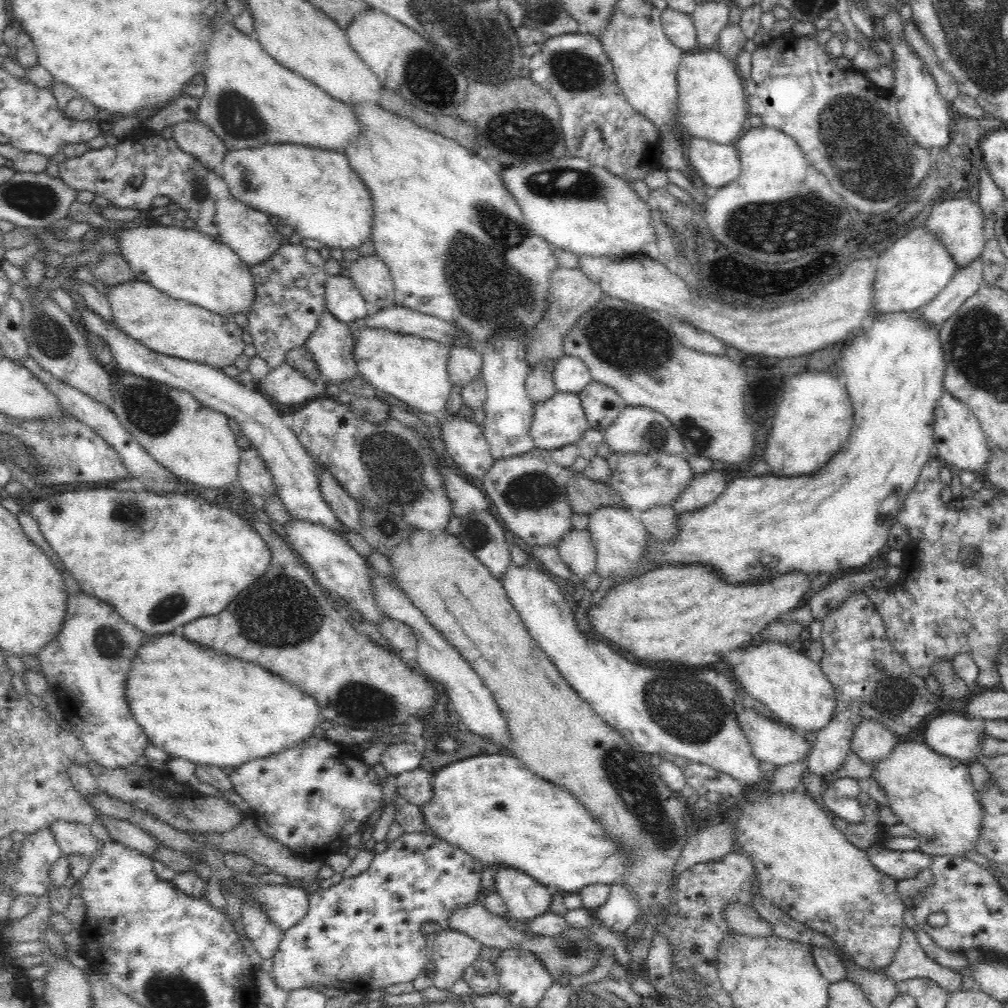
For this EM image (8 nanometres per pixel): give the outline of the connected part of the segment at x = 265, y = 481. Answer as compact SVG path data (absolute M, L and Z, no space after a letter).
M256 449L242 450L237 475L237 486L243 488L247 495L258 495L264 501L278 498L274 479L271 477L264 459Z

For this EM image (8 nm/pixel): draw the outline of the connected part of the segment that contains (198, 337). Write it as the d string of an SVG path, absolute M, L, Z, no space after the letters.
M134 280L109 286L107 300L116 326L154 352L216 369L234 365L244 352L243 331L232 315L221 317L186 301L174 299L150 283Z

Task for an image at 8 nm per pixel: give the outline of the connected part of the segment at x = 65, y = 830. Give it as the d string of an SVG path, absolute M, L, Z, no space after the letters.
M56 821L49 829L56 838L62 856L80 854L92 860L103 845L92 835L92 831L86 825Z

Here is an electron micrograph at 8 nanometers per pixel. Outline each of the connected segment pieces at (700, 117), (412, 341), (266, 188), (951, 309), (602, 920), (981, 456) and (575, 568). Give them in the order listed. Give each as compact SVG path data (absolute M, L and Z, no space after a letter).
M719 50L684 52L678 65L678 103L680 123L692 137L714 140L719 144L736 144L746 120L747 103L744 102L742 76L736 63Z
M362 329L355 335L354 354L359 374L383 396L394 396L408 405L410 411L420 410L426 414L439 416L444 412L448 397L453 389L452 381L449 379L448 362L451 347L430 338L397 333L386 329Z
M266 144L260 148L226 152L222 168L220 175L234 199L268 216L278 216L302 238L312 238L322 242L325 247L342 251L358 250L362 243L371 238L374 228L373 198L358 173L350 166L345 154L298 144Z
M976 258L966 266L959 267L950 282L930 302L917 308L921 319L932 326L944 326L944 323L974 296L983 283L983 260Z
M623 882L610 885L606 902L596 909L596 922L606 926L614 934L623 935L641 914L637 896Z
M944 391L934 409L935 454L943 463L960 471L978 474L987 467L991 449L984 436L977 416L963 402L955 399L951 393Z
M572 529L559 542L557 549L576 580L584 582L597 573L597 550L588 530Z

